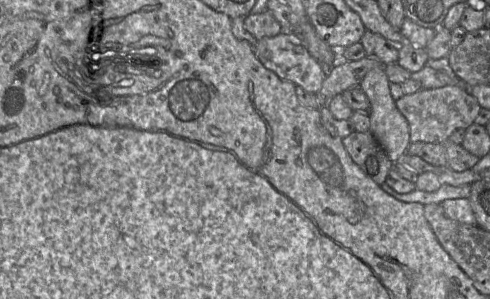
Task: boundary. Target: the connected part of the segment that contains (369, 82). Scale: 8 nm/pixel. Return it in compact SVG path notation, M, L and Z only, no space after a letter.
M384 66L370 70L359 87L370 101L370 132L386 152L389 159L396 163L407 153L410 141L409 124L398 110L391 96L390 82Z

